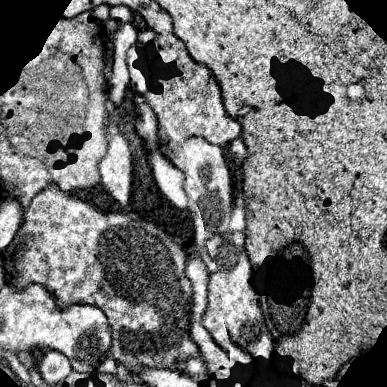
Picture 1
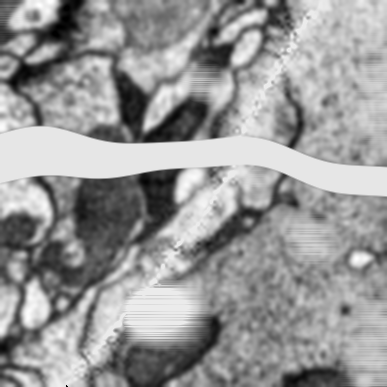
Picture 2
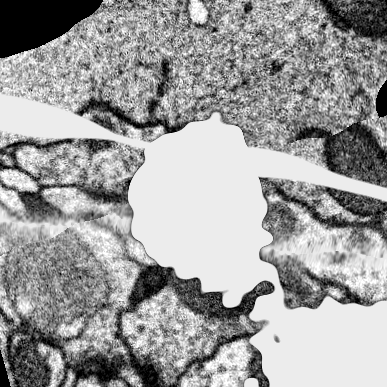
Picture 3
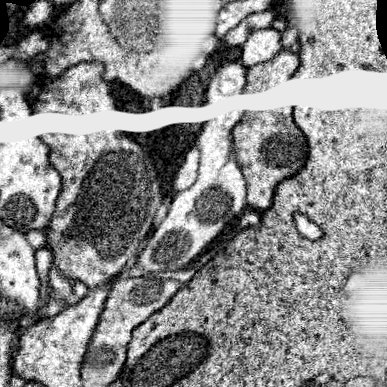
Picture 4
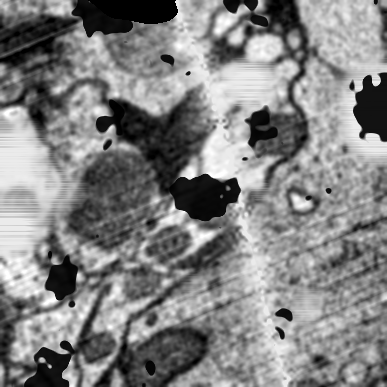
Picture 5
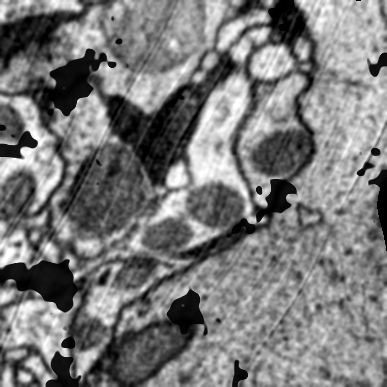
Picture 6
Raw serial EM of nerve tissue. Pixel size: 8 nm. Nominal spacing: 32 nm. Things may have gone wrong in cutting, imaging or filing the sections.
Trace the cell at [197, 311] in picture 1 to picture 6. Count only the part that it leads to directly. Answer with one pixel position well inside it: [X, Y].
[43, 324]

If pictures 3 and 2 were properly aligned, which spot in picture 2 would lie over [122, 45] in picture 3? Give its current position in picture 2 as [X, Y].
[350, 154]

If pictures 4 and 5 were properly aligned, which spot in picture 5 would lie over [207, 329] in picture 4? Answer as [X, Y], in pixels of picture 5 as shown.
[207, 327]

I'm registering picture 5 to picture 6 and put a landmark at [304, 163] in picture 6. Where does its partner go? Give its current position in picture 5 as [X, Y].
[299, 148]

